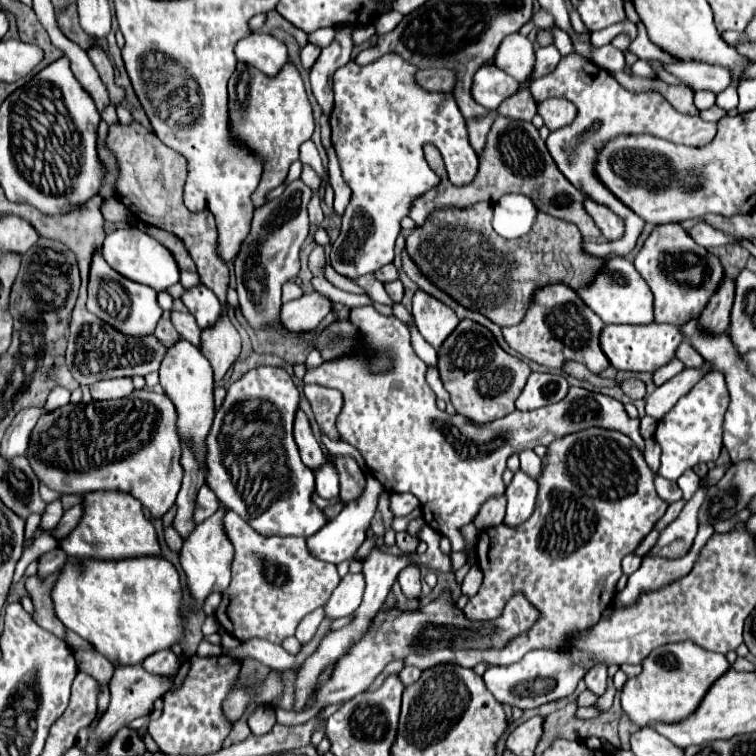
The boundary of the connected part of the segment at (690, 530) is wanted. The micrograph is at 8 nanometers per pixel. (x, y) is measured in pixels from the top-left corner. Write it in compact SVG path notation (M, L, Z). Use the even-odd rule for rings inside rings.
M701 479L695 495L687 501L681 515L667 529L661 531L661 537L649 555L669 557L669 559L687 555L687 551L691 549L693 539L697 535L697 525L699 525L697 513L699 513L699 507L703 505L705 497L707 497L707 489L705 489L705 483Z

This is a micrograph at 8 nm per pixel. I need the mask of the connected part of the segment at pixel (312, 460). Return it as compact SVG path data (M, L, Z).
M297 411L297 417L295 417L295 443L299 447L301 461L311 471L317 471L319 467L323 467L325 455L323 455L317 439L313 437L311 425L309 425L309 421L307 421L307 417L305 417L303 411Z

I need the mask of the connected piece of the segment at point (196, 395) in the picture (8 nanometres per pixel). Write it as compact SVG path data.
M179 339L175 345L171 345L161 361L159 367L159 377L165 393L173 399L177 413L179 413L179 437L191 431L195 435L195 451L199 451L199 461L203 463L205 455L205 443L203 439L207 437L207 431L211 427L211 419L215 415L215 405L213 405L213 371L209 361L201 355L201 351L191 345L187 339Z

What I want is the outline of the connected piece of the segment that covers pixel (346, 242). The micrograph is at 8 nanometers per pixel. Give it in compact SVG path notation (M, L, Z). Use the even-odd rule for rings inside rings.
M383 55L381 59L359 67L355 61L335 71L333 77L333 93L335 107L331 113L331 143L337 151L337 159L343 171L343 179L353 191L351 203L343 215L343 227L339 237L331 247L331 267L347 277L357 279L367 273L375 273L379 267L393 261L393 245L401 231L399 223L407 217L411 203L427 193L429 189L441 183L441 177L431 171L423 157L423 145L433 143L443 155L447 177L453 185L467 185L475 177L477 171L477 153L469 145L465 119L455 107L455 99L451 93L429 93L421 87L415 87L413 73L417 67L399 59L399 55Z

